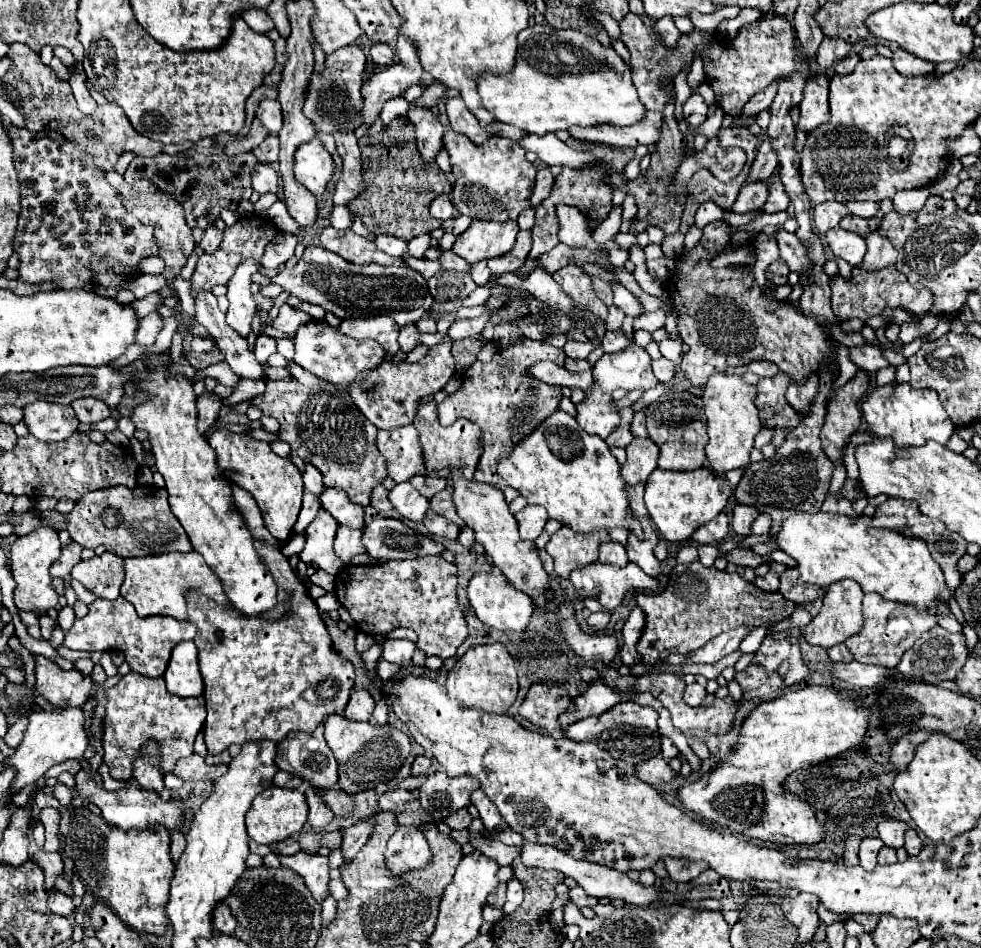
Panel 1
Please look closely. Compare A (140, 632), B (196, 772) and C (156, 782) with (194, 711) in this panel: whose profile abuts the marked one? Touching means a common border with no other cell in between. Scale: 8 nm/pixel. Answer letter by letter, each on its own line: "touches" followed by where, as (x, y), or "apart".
A: touches (145, 675)
B: touches (181, 758)
C: touches (133, 771)

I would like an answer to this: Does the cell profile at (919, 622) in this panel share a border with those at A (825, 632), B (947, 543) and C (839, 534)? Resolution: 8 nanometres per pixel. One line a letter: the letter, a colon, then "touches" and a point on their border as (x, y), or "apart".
A: touches (862, 619)
B: apart
C: touches (901, 602)

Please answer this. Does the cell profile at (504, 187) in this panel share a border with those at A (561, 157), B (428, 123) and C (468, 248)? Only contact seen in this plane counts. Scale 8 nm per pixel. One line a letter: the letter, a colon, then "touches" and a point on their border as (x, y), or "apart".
A: touches (521, 147)
B: touches (442, 139)
C: touches (495, 220)

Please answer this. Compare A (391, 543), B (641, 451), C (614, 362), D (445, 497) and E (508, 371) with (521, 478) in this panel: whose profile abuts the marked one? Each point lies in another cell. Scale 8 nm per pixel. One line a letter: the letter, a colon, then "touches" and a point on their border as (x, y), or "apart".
A: apart
B: touches (624, 480)
C: touches (585, 430)
D: apart
E: touches (515, 444)

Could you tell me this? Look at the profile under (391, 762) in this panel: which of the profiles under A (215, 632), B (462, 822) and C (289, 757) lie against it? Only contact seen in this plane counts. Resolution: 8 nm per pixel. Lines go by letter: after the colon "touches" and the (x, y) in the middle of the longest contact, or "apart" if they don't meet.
A: touches (331, 714)
B: apart
C: touches (331, 752)

